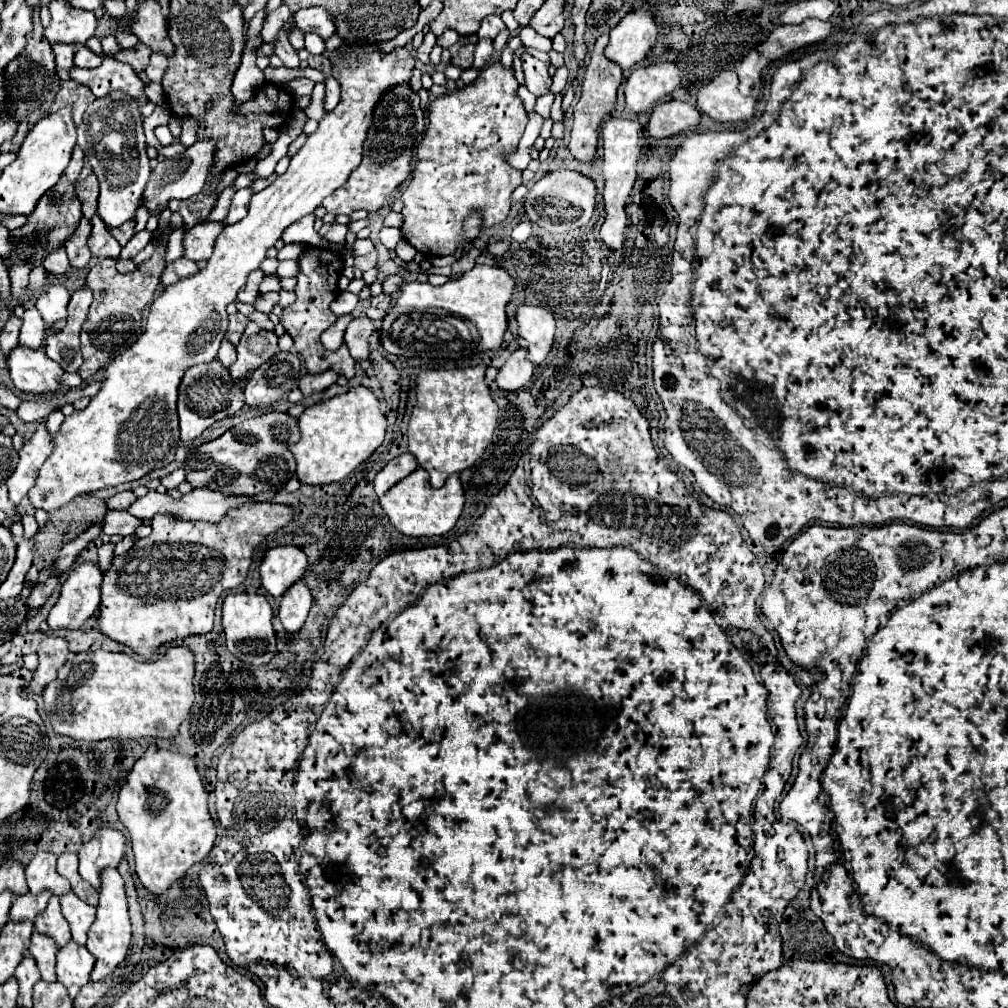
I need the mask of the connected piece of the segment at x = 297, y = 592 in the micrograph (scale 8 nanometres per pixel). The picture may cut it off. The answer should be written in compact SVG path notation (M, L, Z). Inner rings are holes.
M298 580L294 582L294 586L290 586L290 590L286 590L286 594L282 594L278 606L278 620L288 632L296 632L302 628L310 606L312 606L310 588L304 584L304 580Z

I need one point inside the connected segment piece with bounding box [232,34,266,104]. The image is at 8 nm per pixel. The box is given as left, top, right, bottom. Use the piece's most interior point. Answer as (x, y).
(249, 79)

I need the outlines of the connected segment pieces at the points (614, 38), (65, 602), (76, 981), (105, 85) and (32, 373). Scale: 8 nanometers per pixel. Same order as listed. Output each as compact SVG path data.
M644 4L628 12L618 26L610 30L610 42L604 50L606 58L618 62L624 70L640 64L656 42L656 4Z
M94 562L76 564L62 582L60 598L52 606L46 622L50 630L78 630L98 610L102 570Z
M68 942L58 950L56 974L58 980L68 988L70 998L78 994L78 990L90 980L90 972L94 968L94 956L76 942Z
M104 58L104 62L92 70L72 68L70 78L76 84L88 86L96 98L104 98L112 90L122 90L136 100L146 96L144 82L136 76L132 66L128 66L116 58Z
M16 346L8 354L8 370L14 386L30 394L52 394L60 388L64 370L42 350Z

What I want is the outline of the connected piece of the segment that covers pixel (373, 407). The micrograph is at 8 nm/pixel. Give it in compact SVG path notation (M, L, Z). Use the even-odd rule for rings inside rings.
M356 386L356 388L350 388L346 394L308 406L298 416L298 428L300 428L300 442L290 446L290 452L294 454L294 460L296 460L298 480L302 484L330 484L354 472L366 458L374 454L374 450L382 444L386 434L386 416L380 410L380 402L376 394L364 386Z

